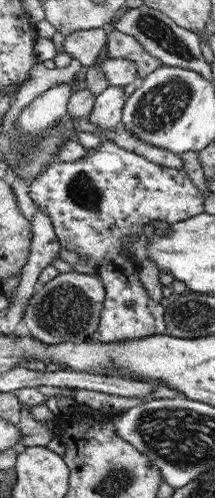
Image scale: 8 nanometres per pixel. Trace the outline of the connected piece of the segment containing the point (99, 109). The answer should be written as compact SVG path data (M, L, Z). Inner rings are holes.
M107 86L97 98L91 108L89 120L99 132L113 130L121 124L121 114L123 114L123 88L121 86Z

